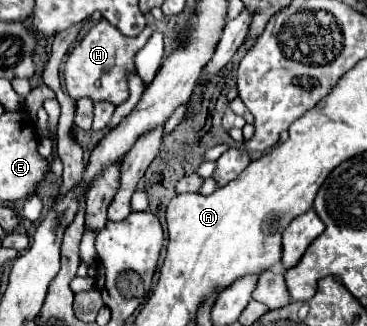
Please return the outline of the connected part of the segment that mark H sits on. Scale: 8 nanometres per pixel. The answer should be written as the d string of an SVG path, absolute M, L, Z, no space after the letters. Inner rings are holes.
M101 18L93 28L87 30L83 40L71 50L71 54L65 62L65 86L67 86L69 96L73 100L87 96L91 100L107 100L107 102L119 106L127 98L125 70L135 70L133 68L133 56L145 46L151 32L153 30L147 26L135 38L127 38L111 22ZM97 80L101 82L99 88L95 86Z

